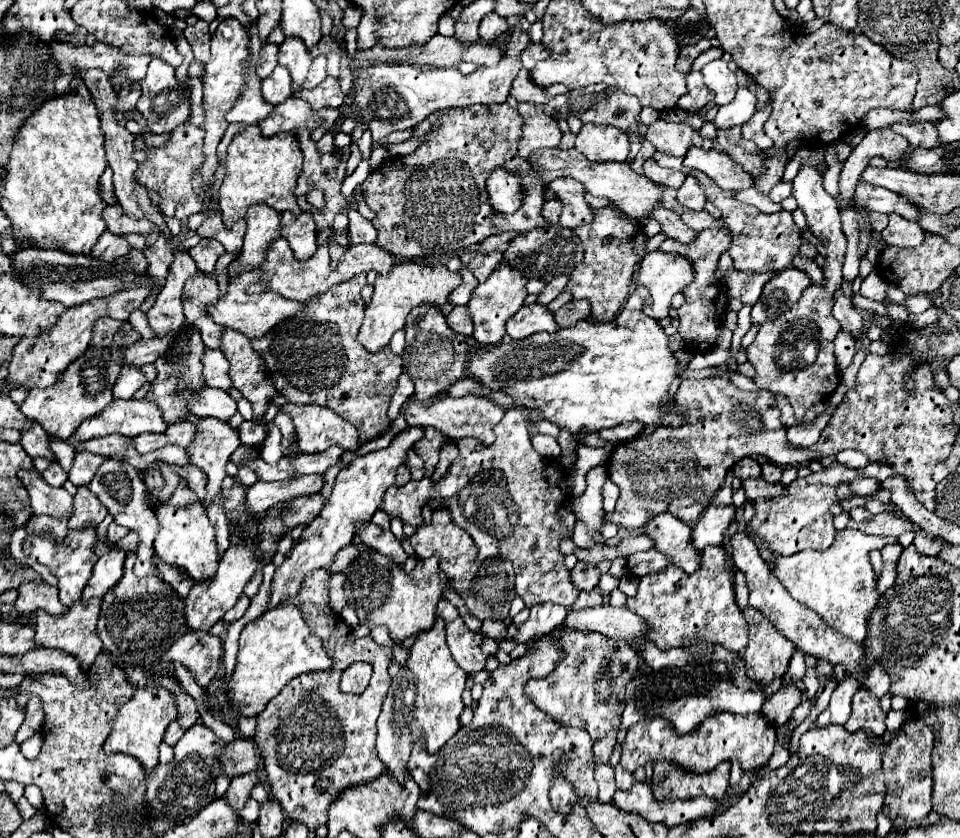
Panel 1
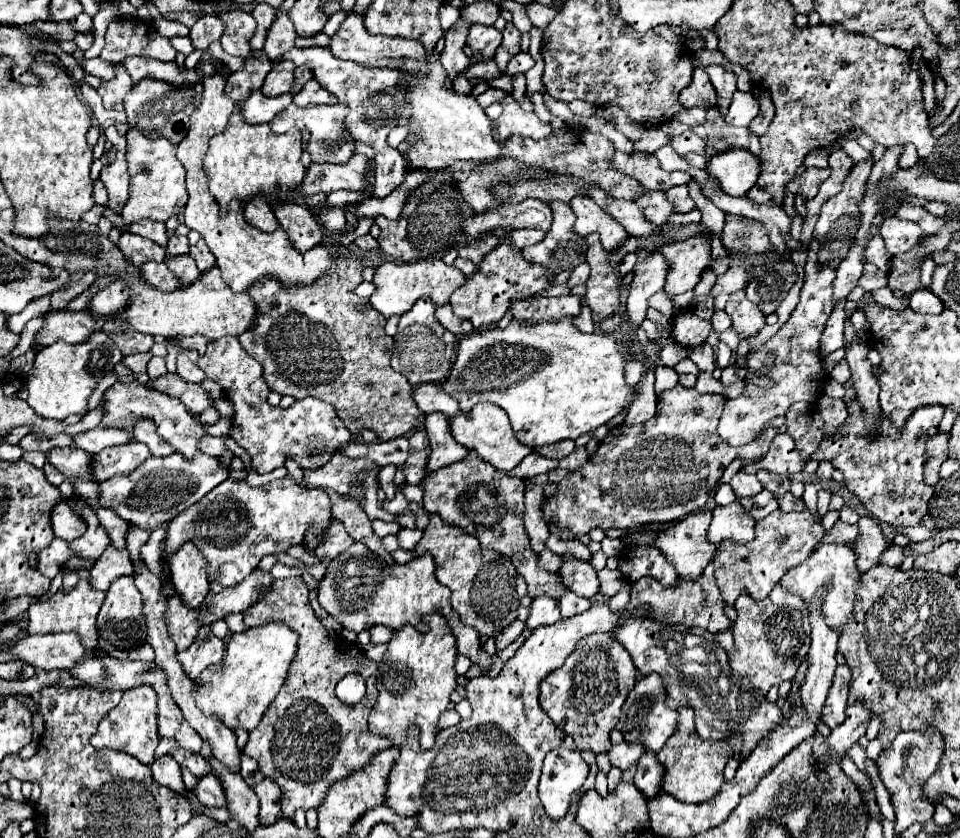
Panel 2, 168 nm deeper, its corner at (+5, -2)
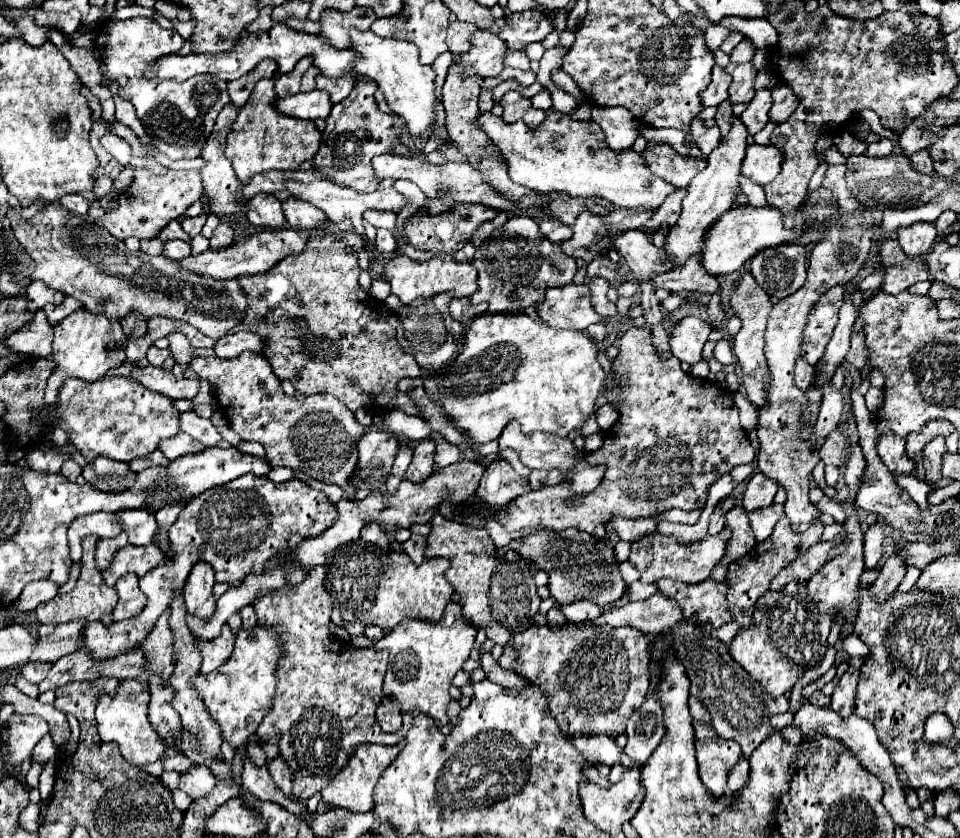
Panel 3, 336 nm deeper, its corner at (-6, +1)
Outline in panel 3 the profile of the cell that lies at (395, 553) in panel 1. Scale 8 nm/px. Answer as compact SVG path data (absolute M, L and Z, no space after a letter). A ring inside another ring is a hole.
M367 523L363 529L361 529L361 539L363 541L369 541L385 551L389 551L389 539L387 535L381 531L381 527L377 523Z

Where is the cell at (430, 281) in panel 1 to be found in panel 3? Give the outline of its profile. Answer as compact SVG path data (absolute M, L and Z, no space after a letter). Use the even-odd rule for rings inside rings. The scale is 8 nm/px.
M397 255L385 263L385 273L391 277L391 293L407 305L417 297L429 297L443 291L455 291L455 297L473 295L477 291L477 269L471 263L457 263L453 255L437 255L429 261L413 261L407 255Z

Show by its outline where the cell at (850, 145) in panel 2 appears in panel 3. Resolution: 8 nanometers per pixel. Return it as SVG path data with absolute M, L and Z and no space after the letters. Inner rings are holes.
M881 137L879 141L867 145L865 155L869 155L869 157L885 157L885 155L891 153L891 149L893 149L893 141L889 137Z

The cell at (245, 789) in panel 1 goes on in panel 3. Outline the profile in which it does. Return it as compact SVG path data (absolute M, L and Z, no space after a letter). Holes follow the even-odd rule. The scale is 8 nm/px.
M193 765L193 771L181 775L179 789L185 791L191 799L205 797L215 787L215 777L205 765Z

